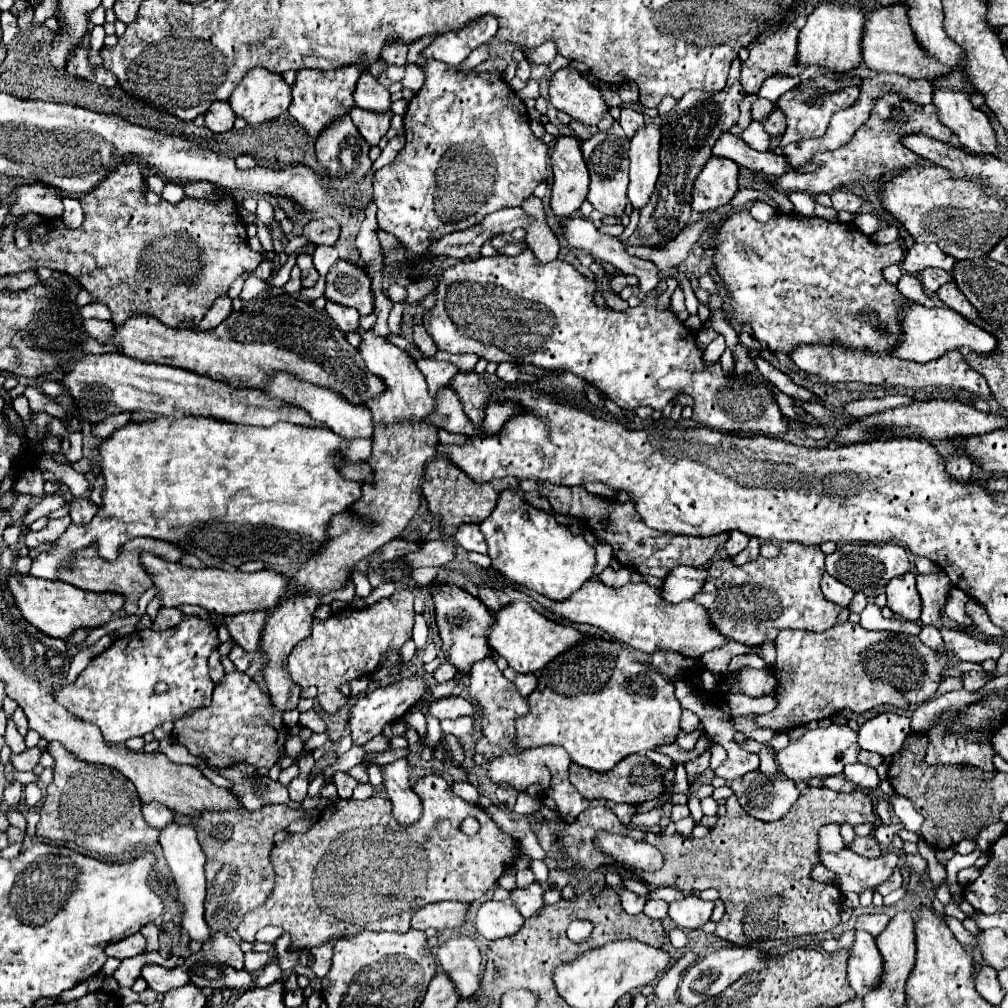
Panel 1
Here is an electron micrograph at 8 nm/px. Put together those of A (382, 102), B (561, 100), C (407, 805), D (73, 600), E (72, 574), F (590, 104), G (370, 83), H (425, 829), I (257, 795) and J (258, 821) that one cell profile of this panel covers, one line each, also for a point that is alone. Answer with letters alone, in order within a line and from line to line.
A G
B F
C
D
E
H
I
J

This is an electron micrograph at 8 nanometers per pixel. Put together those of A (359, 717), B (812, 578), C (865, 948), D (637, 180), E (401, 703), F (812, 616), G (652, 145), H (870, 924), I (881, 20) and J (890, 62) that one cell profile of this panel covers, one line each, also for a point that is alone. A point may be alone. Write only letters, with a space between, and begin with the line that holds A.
A E
B F
C
D G
H
I J

